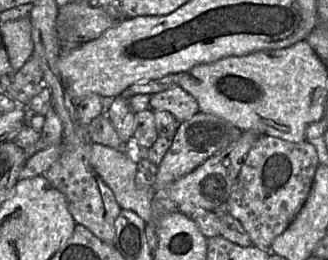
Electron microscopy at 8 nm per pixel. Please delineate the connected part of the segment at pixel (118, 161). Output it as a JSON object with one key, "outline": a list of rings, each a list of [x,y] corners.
{"outline":[[[93,143],[90,163],[110,187],[122,209],[134,211],[145,223],[153,221],[152,199],[155,190],[137,186],[135,176],[138,163],[128,155],[125,147],[114,149]]]}

